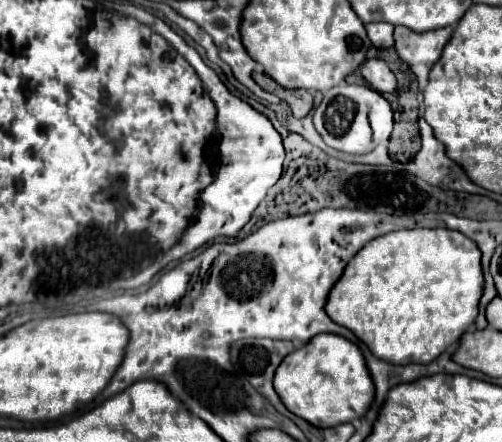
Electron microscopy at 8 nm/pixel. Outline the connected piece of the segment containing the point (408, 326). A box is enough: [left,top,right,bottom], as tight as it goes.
[325,229,483,365]

